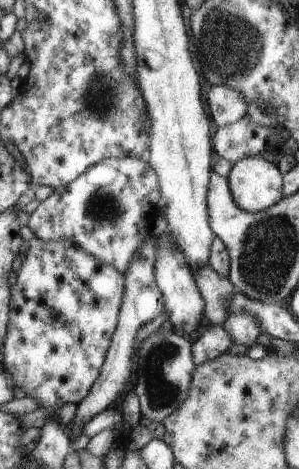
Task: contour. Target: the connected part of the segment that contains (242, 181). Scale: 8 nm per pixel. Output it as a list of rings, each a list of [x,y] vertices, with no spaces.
[[[252,155],[237,160],[226,180],[232,200],[246,212],[264,210],[282,198],[283,175],[269,156]]]

